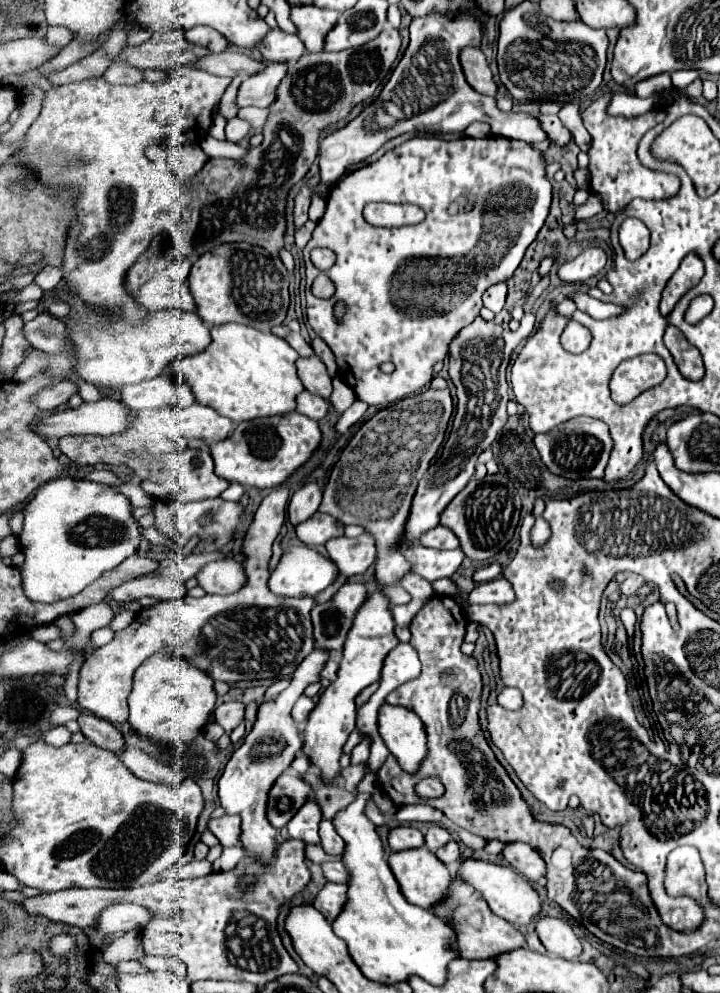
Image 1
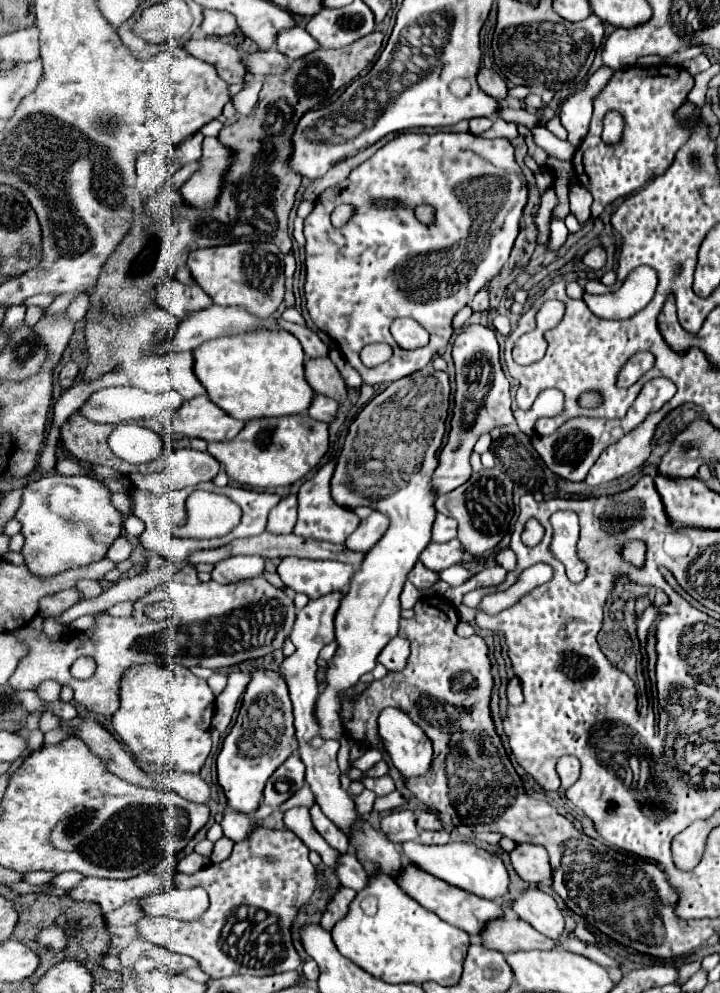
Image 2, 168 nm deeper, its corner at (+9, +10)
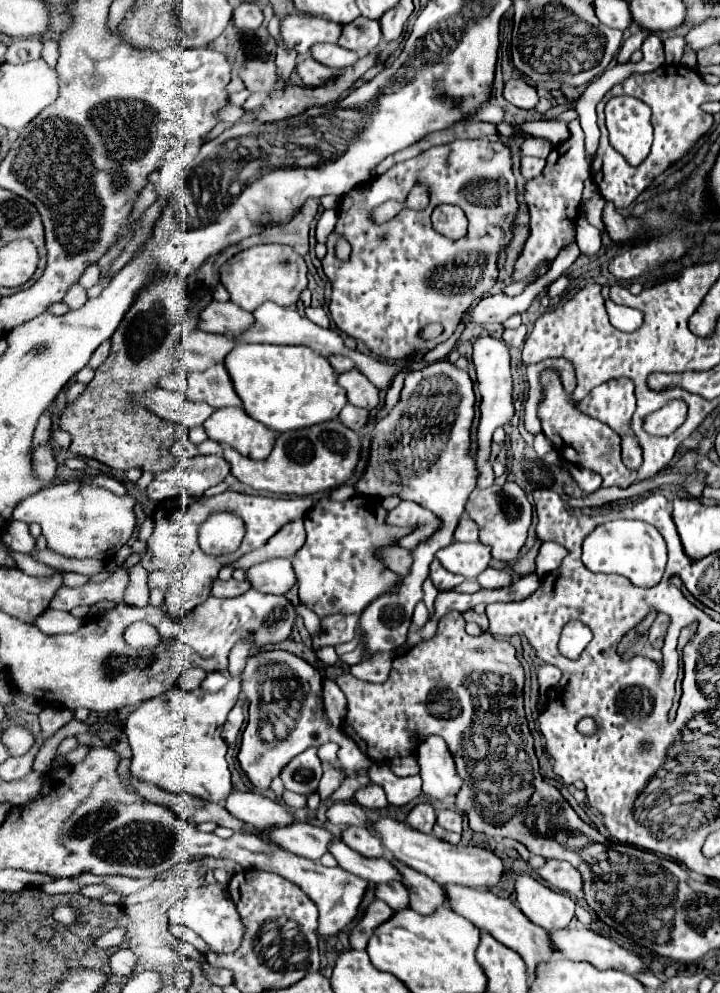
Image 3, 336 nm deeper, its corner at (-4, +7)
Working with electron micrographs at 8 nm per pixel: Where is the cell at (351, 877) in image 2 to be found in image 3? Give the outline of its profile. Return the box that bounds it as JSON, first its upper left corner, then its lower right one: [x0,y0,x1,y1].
[375,881,409,909]

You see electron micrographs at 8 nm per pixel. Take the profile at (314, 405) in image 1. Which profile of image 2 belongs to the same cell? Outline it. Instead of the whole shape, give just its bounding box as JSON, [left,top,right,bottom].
[308,394,338,422]

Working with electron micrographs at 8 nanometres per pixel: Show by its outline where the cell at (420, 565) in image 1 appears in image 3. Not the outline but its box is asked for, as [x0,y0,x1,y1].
[437,541,491,577]

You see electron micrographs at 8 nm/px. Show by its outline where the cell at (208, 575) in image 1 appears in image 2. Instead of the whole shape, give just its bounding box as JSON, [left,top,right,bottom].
[212,556,266,584]

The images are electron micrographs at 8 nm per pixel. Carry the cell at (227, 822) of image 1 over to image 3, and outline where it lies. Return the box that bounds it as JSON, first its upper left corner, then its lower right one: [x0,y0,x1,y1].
[265,823,333,861]

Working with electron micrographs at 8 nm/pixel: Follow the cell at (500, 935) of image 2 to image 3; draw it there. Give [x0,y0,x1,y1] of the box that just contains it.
[551,927,649,975]

